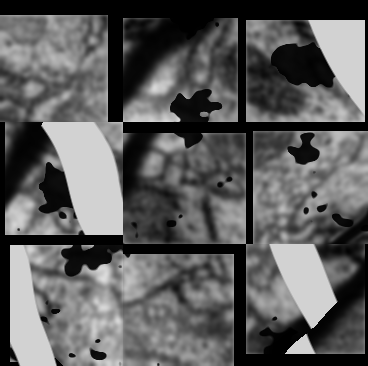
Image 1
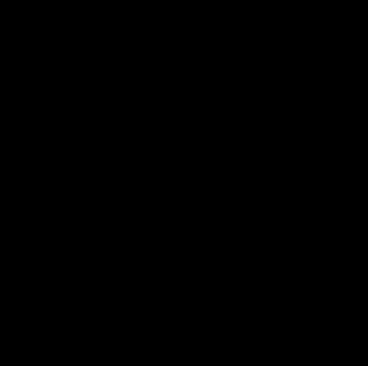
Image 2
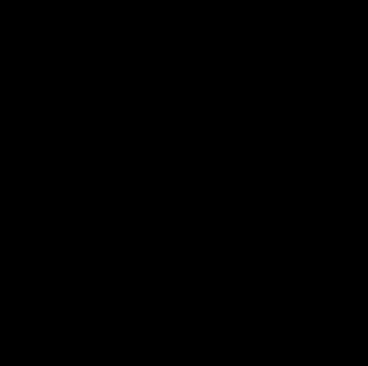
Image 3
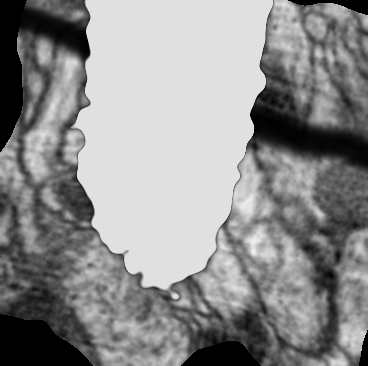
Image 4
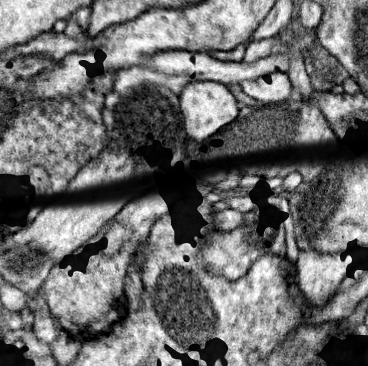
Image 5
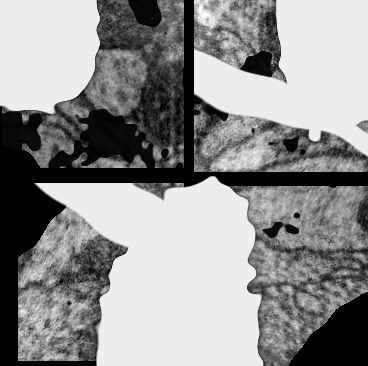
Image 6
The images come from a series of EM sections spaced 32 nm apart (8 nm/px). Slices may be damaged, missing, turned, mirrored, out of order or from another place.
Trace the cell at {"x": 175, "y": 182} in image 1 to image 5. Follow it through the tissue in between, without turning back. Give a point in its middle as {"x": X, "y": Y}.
{"x": 297, "y": 74}

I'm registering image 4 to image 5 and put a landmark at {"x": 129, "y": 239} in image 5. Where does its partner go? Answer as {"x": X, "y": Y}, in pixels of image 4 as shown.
{"x": 270, "y": 229}

